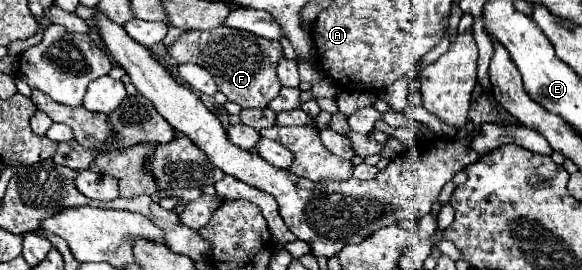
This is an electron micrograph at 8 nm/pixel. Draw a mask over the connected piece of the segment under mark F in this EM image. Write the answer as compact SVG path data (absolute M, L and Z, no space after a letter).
M212 28L212 30L186 30L172 46L168 54L178 64L198 64L212 74L218 90L240 108L264 108L280 92L280 80L276 76L276 62L282 58L282 46L276 40L260 38L252 32L234 28Z

